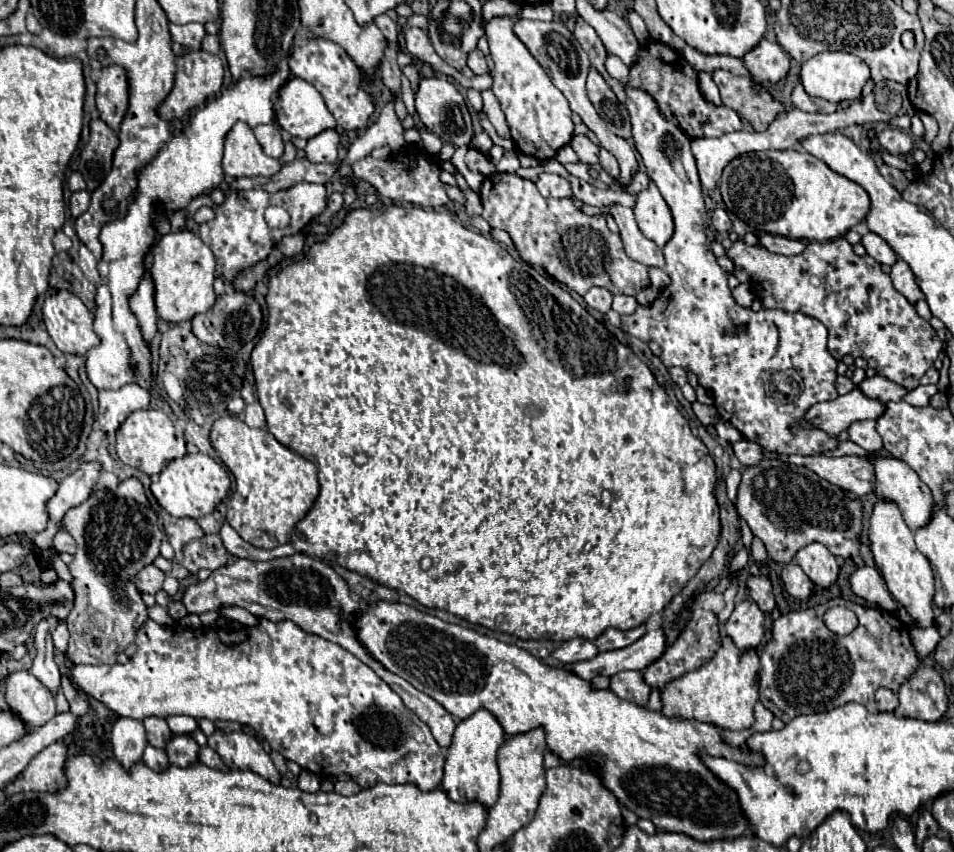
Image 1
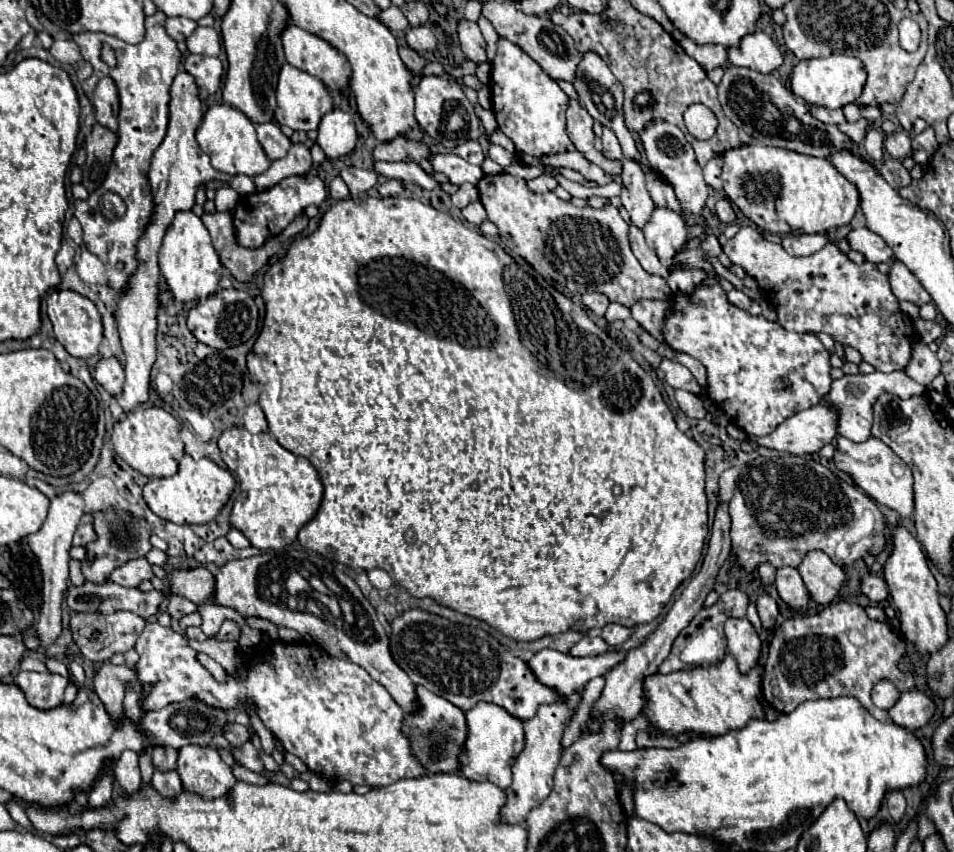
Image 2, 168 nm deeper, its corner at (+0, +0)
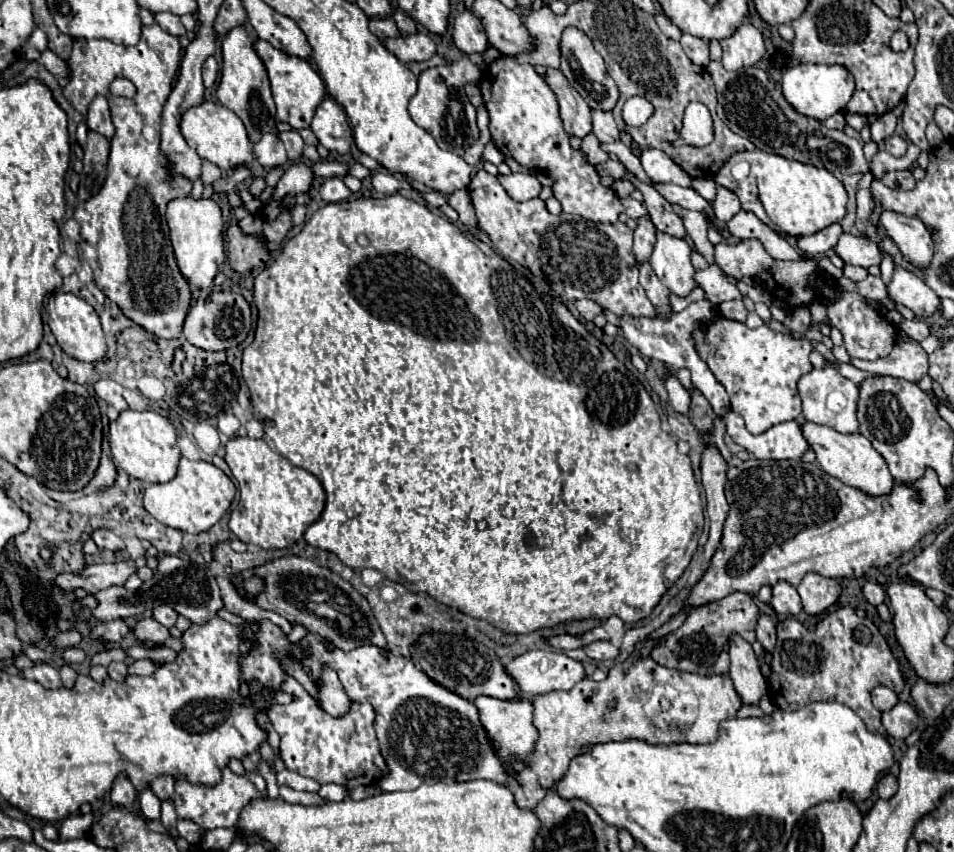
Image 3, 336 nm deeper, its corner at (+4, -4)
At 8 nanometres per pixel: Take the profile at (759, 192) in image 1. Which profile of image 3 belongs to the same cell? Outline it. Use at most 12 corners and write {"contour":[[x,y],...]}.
{"contour":[[760,150],[738,152],[714,182],[742,210],[796,238],[840,222],[832,172]]}

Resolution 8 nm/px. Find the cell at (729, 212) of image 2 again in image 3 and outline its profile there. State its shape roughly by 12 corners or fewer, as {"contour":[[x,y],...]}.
{"contour":[[718,186],[712,202],[716,220],[728,222],[740,212],[734,192]]}

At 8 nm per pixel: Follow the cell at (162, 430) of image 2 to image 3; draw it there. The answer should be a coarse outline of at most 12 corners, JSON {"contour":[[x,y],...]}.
{"contour":[[152,410],[110,422],[114,464],[144,482],[170,482],[176,430]]}

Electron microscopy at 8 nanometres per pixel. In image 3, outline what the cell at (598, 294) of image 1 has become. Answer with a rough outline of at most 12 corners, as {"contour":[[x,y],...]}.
{"contour":[[578,300],[576,308],[586,320],[602,314],[594,300]]}

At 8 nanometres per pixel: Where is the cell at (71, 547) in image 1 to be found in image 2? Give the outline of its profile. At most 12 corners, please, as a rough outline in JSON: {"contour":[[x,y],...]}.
{"contour":[[92,522],[78,524],[74,534],[74,546],[86,546],[94,542]]}

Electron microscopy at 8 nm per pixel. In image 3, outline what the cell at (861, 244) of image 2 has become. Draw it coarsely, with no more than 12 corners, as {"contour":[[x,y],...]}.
{"contour":[[842,234],[836,254],[852,266],[880,264],[874,242]]}

